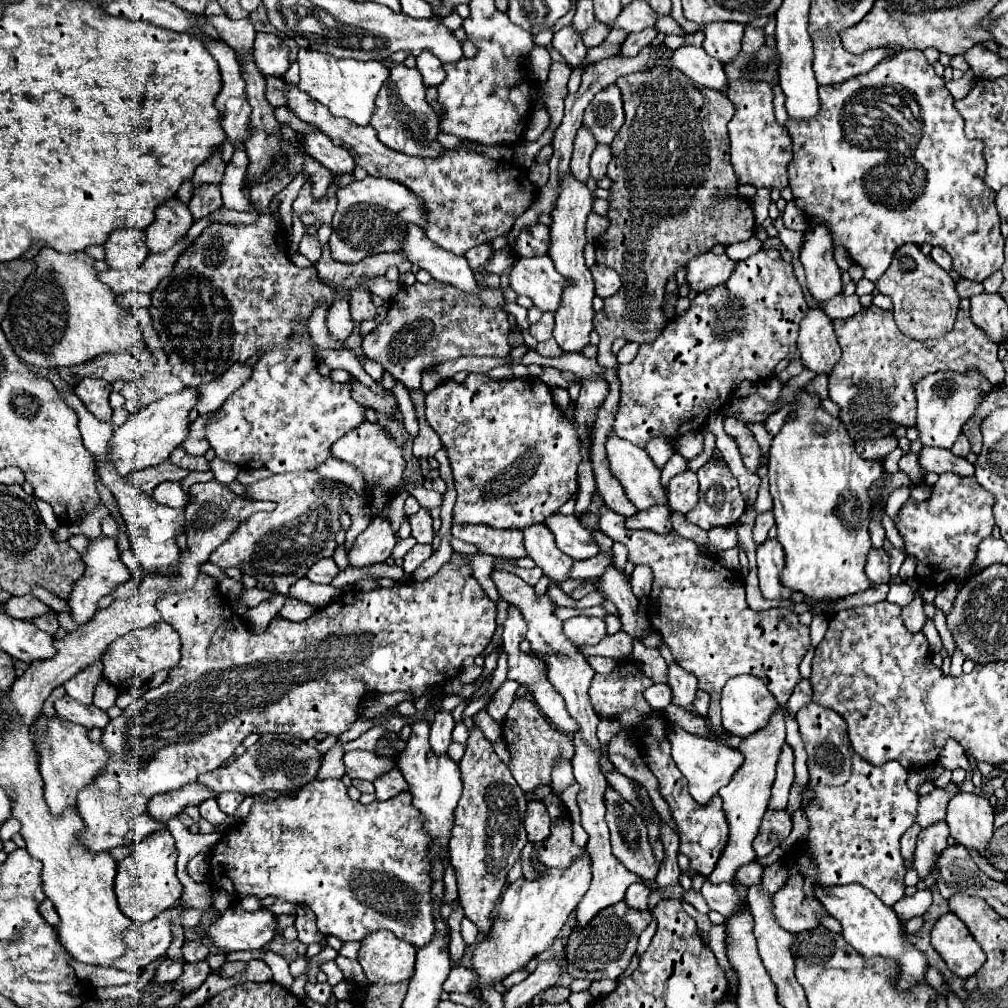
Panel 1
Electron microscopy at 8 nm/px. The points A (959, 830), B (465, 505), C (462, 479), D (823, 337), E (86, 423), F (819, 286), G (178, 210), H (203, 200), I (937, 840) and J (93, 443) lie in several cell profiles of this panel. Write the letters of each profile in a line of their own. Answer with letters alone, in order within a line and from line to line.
A
B C
D
E J
F
G
H
I

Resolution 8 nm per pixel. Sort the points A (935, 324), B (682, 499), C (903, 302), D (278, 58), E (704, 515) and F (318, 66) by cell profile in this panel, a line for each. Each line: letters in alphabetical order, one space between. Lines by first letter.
A C
B
D
E
F

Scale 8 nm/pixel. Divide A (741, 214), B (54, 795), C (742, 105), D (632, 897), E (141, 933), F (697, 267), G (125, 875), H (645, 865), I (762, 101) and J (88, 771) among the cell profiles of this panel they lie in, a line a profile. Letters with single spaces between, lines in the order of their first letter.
A
B J
C I
D
E
F
G
H

